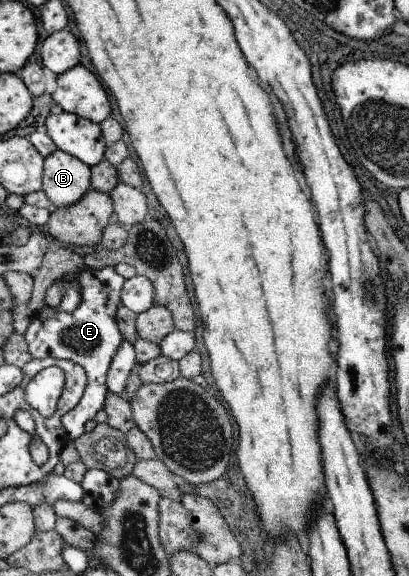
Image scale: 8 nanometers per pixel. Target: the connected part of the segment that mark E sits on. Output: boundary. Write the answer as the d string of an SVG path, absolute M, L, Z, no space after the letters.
M112 266L99 269L86 267L78 275L79 285L82 287L81 305L78 305L73 313L53 310L45 305L38 311L38 315L30 323L24 336L32 358L71 360L80 365L86 373L87 385L83 397L61 420L63 429L66 429L72 441L85 433L85 426L104 408L109 393L107 376L111 362L120 345L125 341L116 323L116 311L122 305L120 293L125 280L116 274Z

